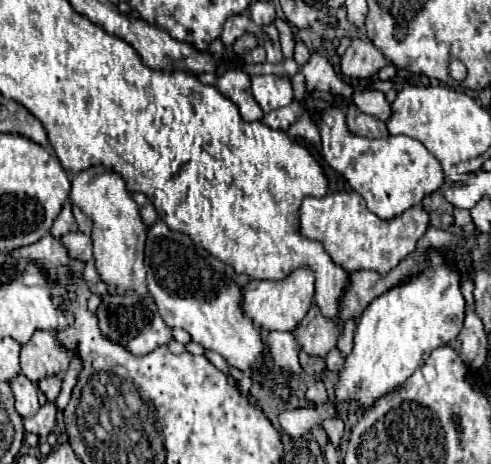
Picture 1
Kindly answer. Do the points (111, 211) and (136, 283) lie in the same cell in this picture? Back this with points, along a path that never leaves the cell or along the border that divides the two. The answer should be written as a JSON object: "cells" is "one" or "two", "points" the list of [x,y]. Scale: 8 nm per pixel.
{"cells":"one","points":[[133,284]]}

